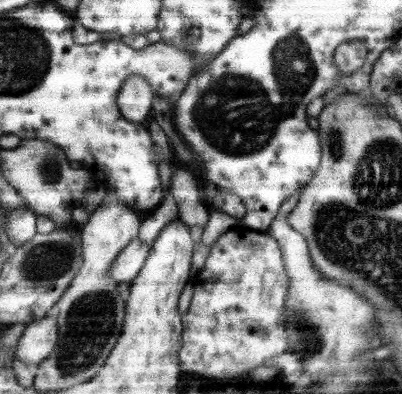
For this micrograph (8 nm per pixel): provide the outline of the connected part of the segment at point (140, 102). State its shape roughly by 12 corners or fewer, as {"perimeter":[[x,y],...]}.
{"perimeter":[[128,75],[117,94],[129,121],[146,123],[153,88],[145,76]]}

